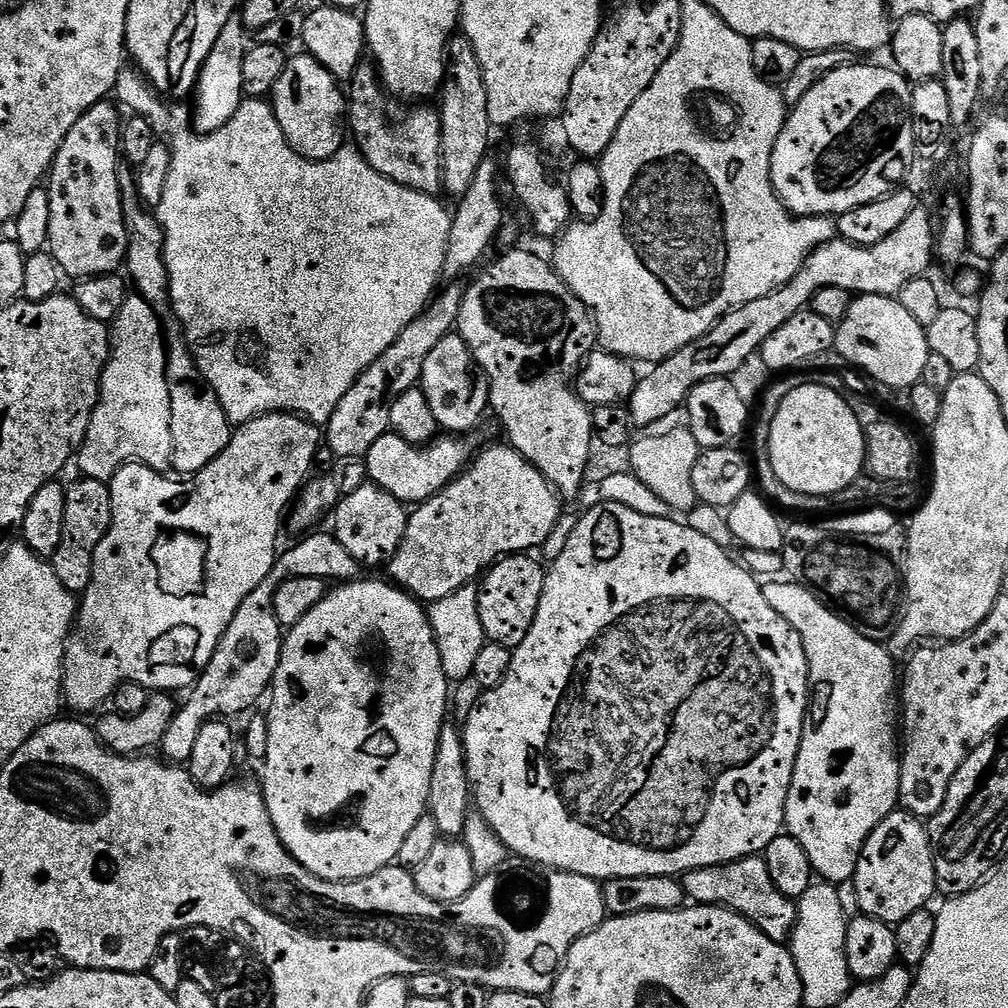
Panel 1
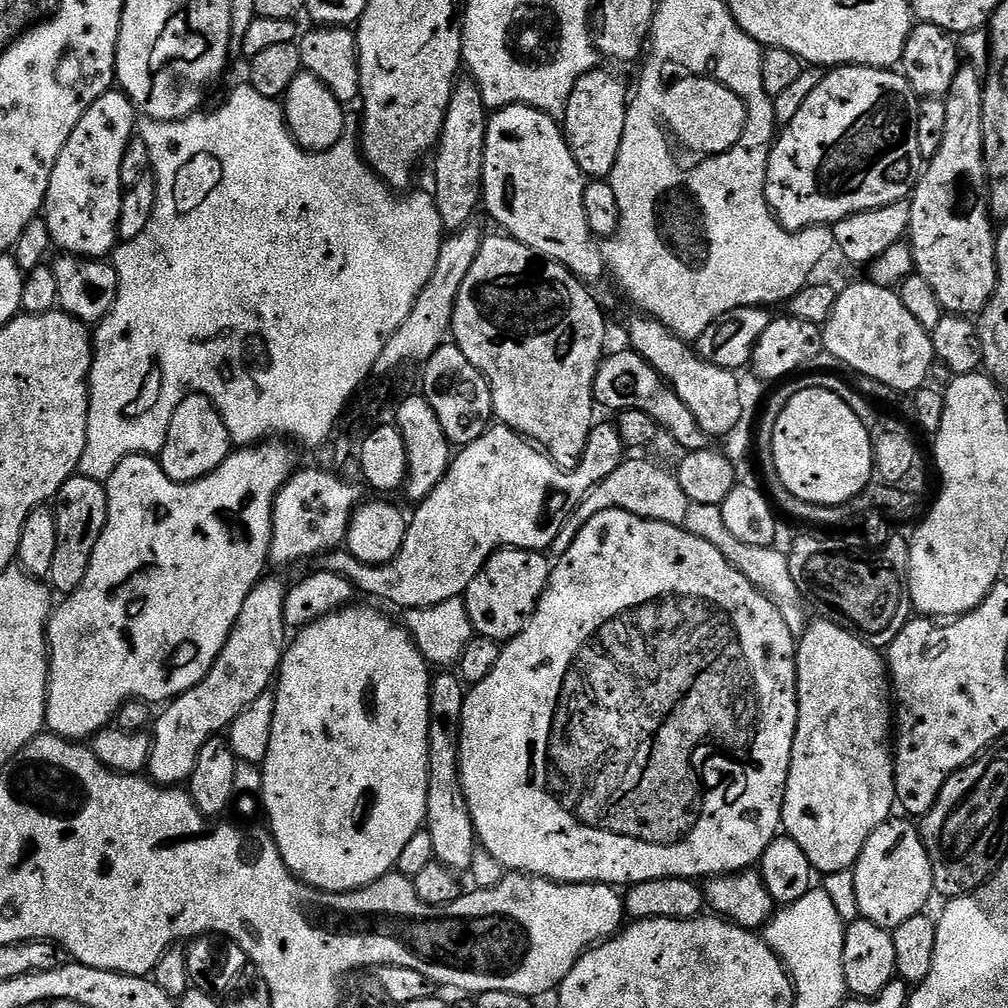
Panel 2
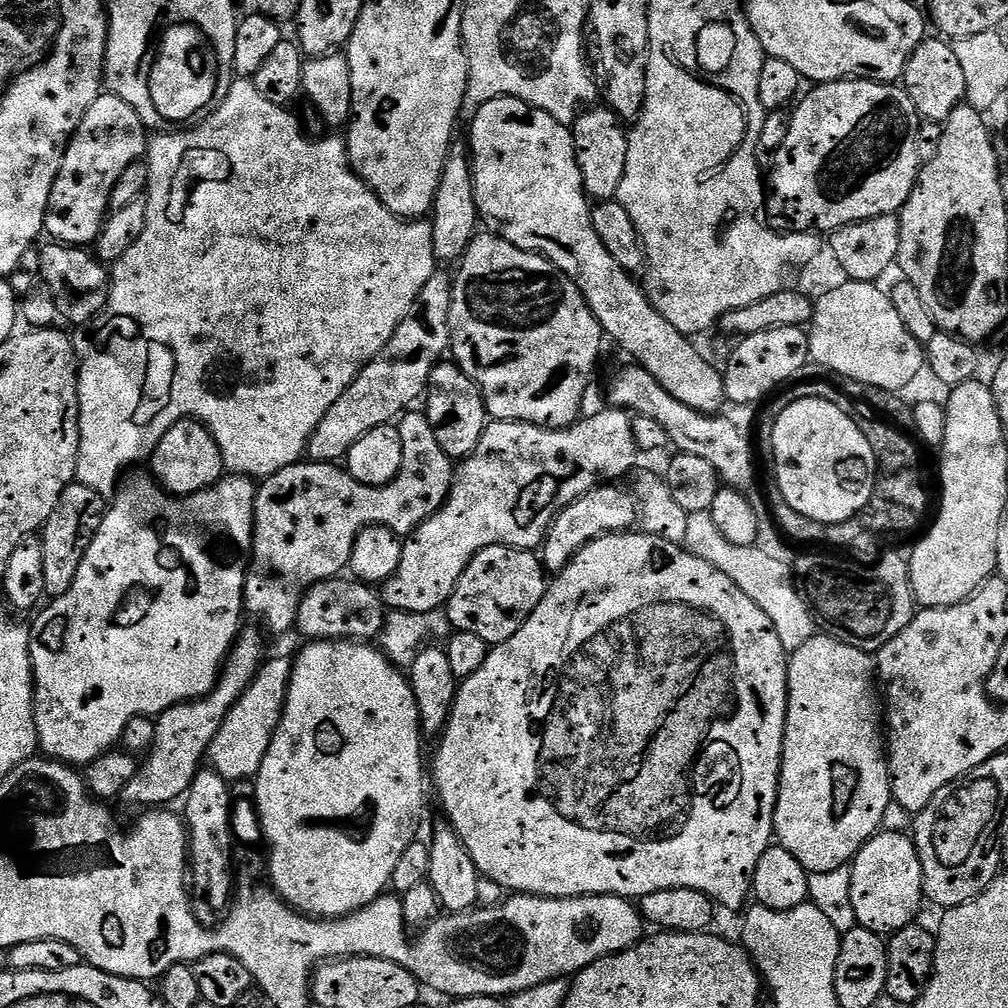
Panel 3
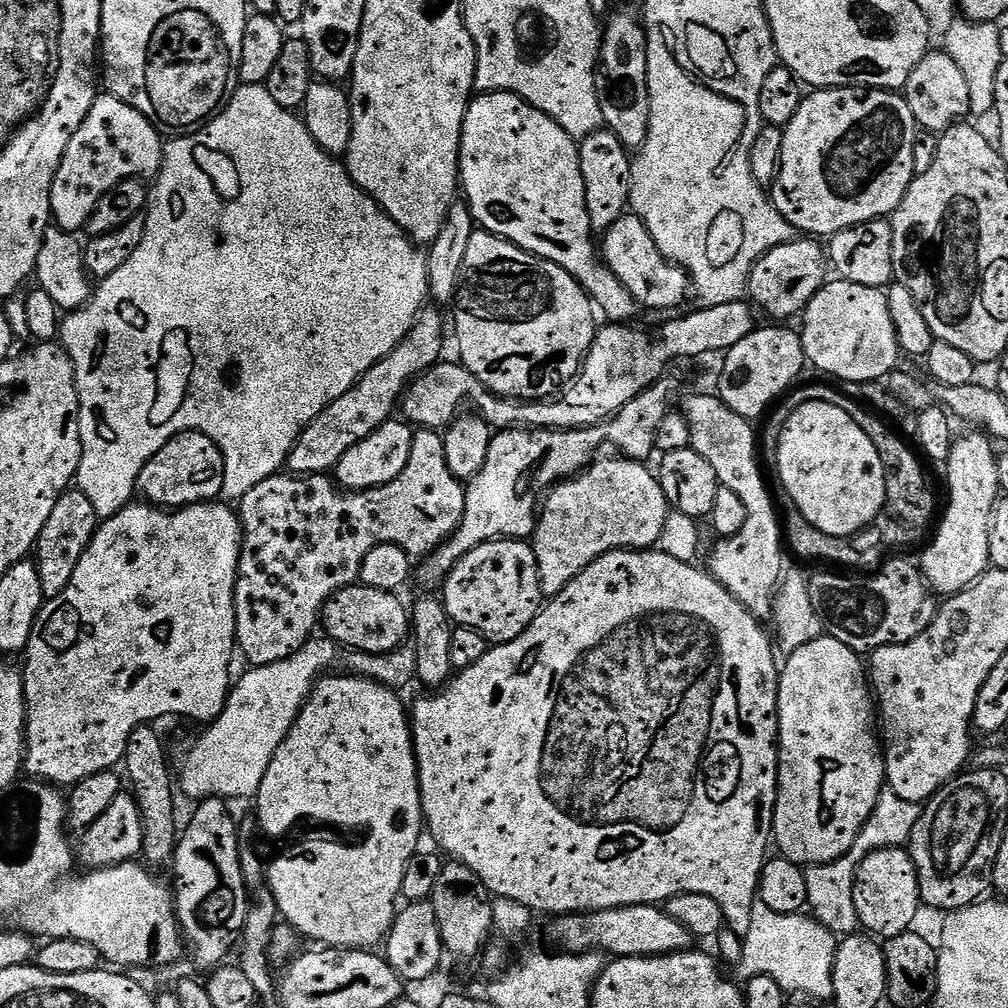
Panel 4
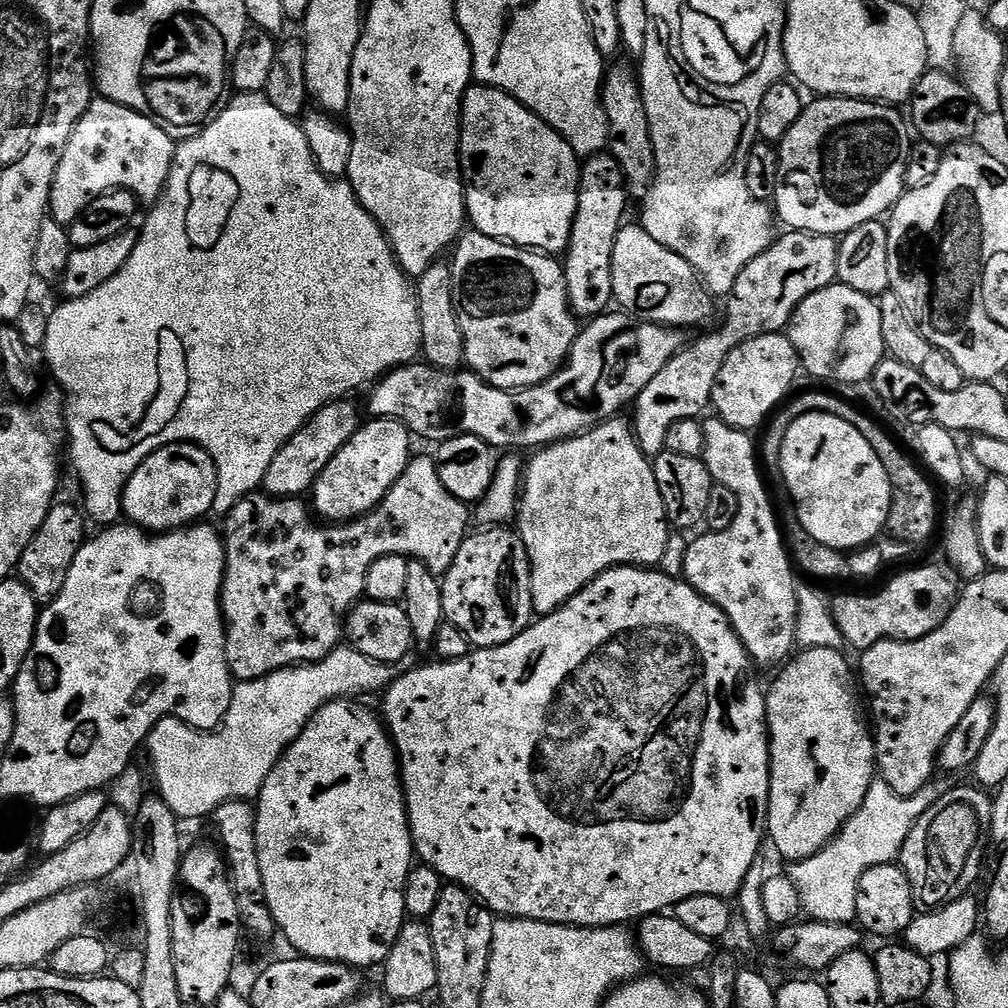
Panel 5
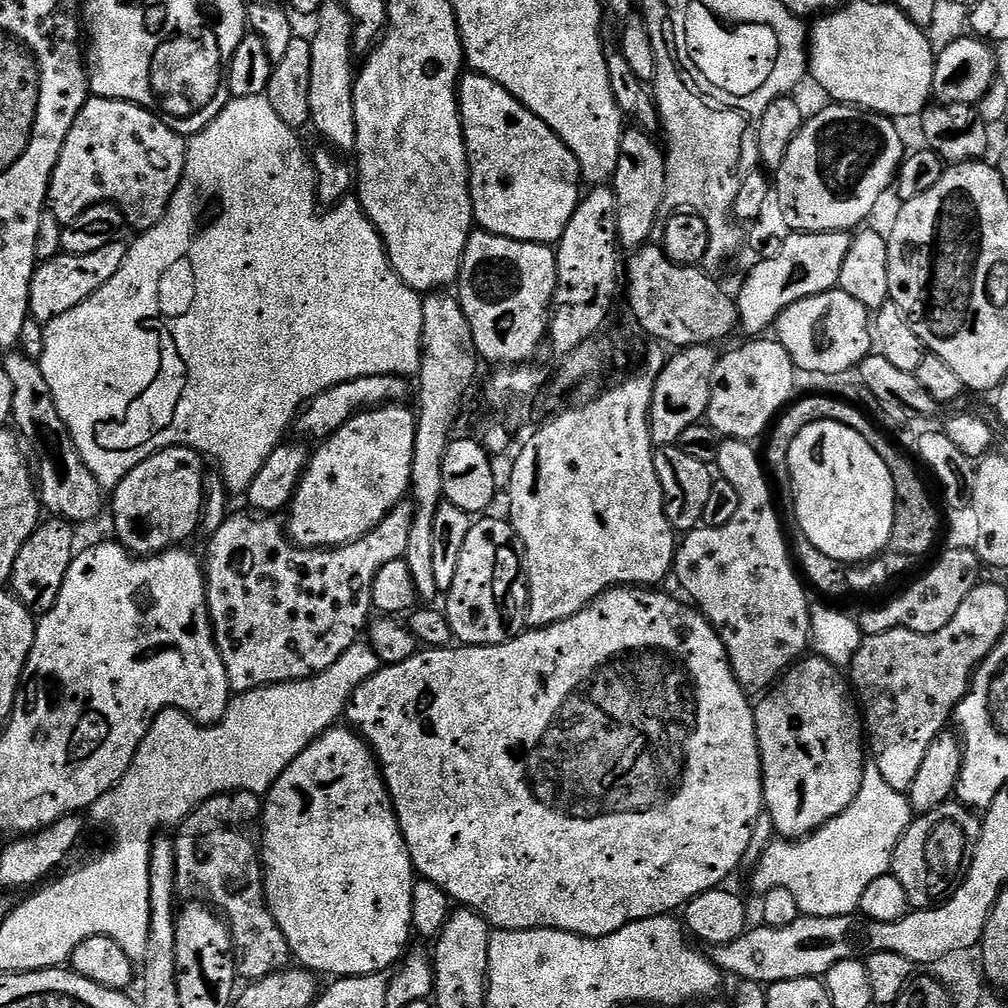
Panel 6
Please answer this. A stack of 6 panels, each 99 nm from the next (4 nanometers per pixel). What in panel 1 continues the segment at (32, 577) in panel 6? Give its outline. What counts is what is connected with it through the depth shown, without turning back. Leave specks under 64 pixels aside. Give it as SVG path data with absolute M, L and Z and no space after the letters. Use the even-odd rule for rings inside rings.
M76 480L65 487L66 519L62 522L62 542L58 542L58 550L50 557L54 574L58 574L58 582L66 586L73 594L82 594L90 586L94 578L94 558L98 550L98 542L106 538L112 521L112 490L105 481Z

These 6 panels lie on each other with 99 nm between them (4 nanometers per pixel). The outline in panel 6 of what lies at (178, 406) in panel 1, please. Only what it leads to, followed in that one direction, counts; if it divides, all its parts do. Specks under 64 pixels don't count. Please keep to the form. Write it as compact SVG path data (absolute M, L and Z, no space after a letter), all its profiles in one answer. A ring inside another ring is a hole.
M163 448L146 458L111 493L110 511L114 518L115 539L133 556L157 556L169 548L183 545L201 527L201 513L204 511L206 495L205 457L192 448Z

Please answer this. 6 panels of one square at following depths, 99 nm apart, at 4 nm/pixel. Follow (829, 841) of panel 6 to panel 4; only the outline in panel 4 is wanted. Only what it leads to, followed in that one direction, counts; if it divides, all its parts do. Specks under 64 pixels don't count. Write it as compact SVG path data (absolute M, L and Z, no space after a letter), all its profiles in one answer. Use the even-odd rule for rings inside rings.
M891 790L881 792L868 821L862 826L854 846L840 860L832 864L818 864L805 871L807 907L814 913L814 919L826 926L837 937L851 936L860 928L858 910L854 906L854 882L861 860L883 848L904 846L912 839L912 831L918 822L922 808L914 802L898 798Z

